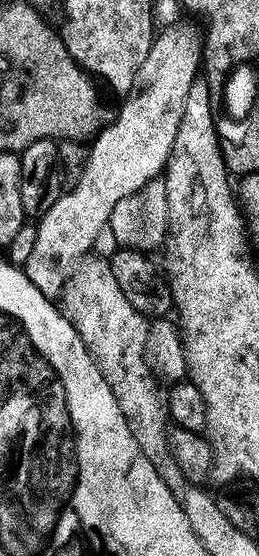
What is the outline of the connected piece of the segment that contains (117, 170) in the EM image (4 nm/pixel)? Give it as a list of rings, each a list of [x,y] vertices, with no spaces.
[[[179,22],[168,32],[161,46],[170,50],[170,54],[157,54],[156,47],[149,48],[116,118],[108,121],[92,139],[78,180],[38,219],[37,241],[25,263],[25,271],[49,298],[58,297],[71,268],[108,227],[117,202],[136,195],[165,169],[187,94],[201,70],[203,43],[200,29],[193,24]]]

